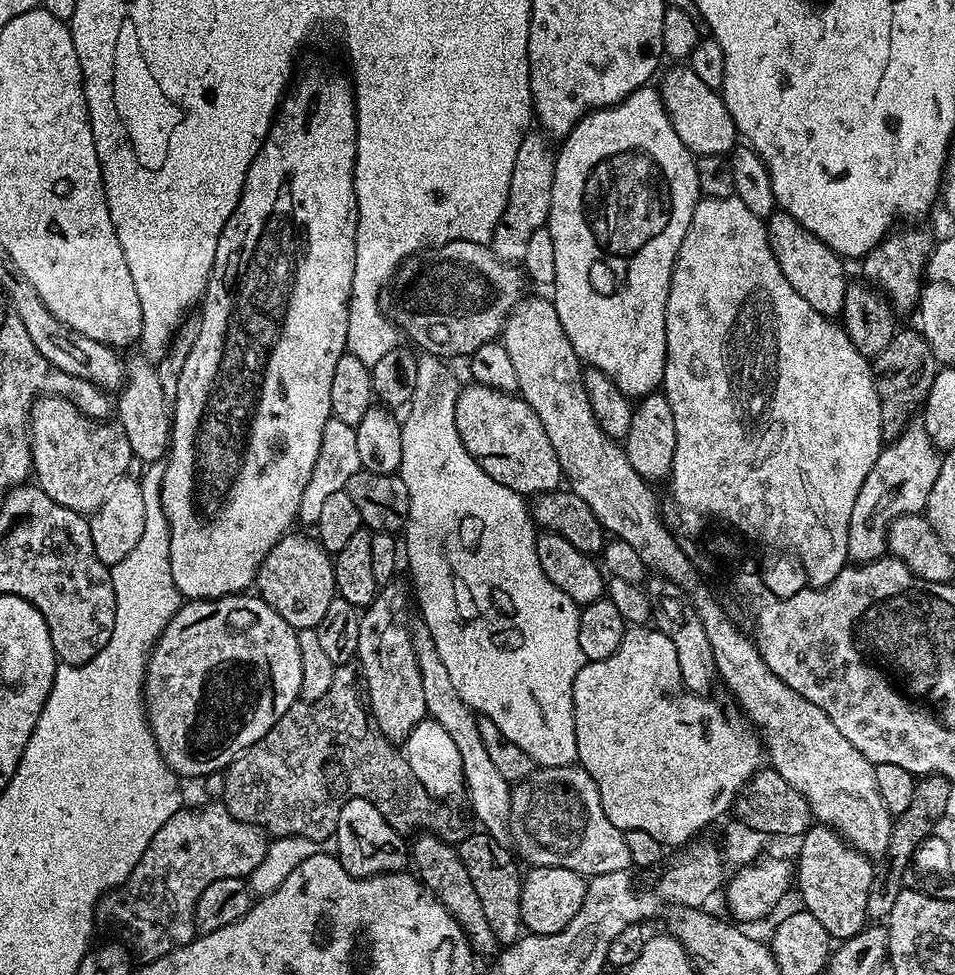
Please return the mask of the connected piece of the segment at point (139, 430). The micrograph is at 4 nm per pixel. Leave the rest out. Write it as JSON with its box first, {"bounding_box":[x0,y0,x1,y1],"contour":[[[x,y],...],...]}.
{"bounding_box":[114,354,172,465],"contour":[[[134,354],[130,358],[127,357],[124,365],[124,387],[119,389],[118,395],[115,397],[114,416],[122,426],[122,430],[126,430],[126,438],[130,441],[130,450],[132,451],[133,457],[143,460],[145,465],[153,464],[167,457],[168,449],[172,443],[170,401],[168,401],[162,392],[157,365],[141,354]]]}

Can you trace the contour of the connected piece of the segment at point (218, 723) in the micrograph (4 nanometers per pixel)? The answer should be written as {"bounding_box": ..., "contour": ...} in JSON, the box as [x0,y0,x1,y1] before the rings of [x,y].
{"bounding_box":[144,594,302,778],"contour":[[[256,594],[220,596],[216,600],[189,600],[181,603],[179,610],[176,611],[176,617],[168,623],[166,630],[162,630],[162,634],[156,640],[155,646],[152,647],[152,653],[148,655],[148,671],[144,673],[144,710],[148,714],[148,725],[154,734],[154,742],[158,742],[158,750],[162,754],[162,758],[170,771],[175,772],[177,777],[180,778],[184,778],[184,776],[208,776],[211,772],[217,772],[217,774],[223,773],[232,761],[239,758],[250,746],[257,744],[278,722],[278,718],[282,718],[282,714],[286,714],[286,710],[290,710],[292,704],[300,700],[300,687],[302,686],[302,650],[298,650],[298,638],[296,634],[297,629],[291,628],[265,600],[261,600],[259,595]]]}

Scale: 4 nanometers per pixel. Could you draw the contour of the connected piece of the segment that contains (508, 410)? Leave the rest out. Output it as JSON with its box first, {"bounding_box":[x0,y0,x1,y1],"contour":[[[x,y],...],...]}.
{"bounding_box":[454,383,562,498],"contour":[[[469,383],[469,388],[461,387],[456,397],[454,420],[458,426],[458,436],[462,438],[462,446],[494,478],[494,482],[502,482],[502,486],[510,486],[519,496],[535,498],[544,492],[555,492],[561,487],[562,473],[558,454],[554,454],[554,446],[550,446],[550,438],[546,438],[546,430],[534,414],[534,410],[519,395],[510,392],[499,392],[496,388]]]}

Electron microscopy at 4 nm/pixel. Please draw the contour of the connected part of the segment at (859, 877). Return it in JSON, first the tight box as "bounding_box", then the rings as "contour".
{"bounding_box":[794,826,873,941],"contour":[[[813,826],[804,833],[799,844],[800,869],[795,869],[794,880],[797,885],[800,883],[803,907],[826,926],[833,941],[848,940],[866,927],[866,894],[872,885],[873,861],[857,848],[851,848],[832,828]]]}

